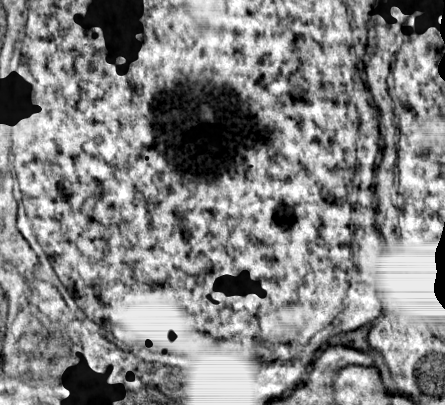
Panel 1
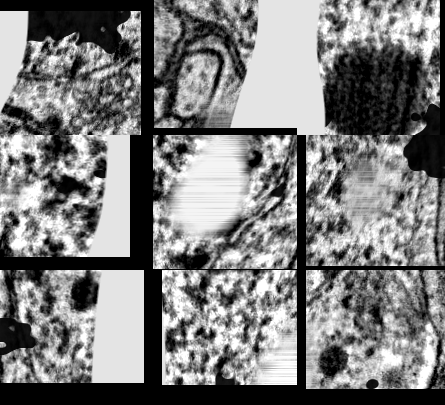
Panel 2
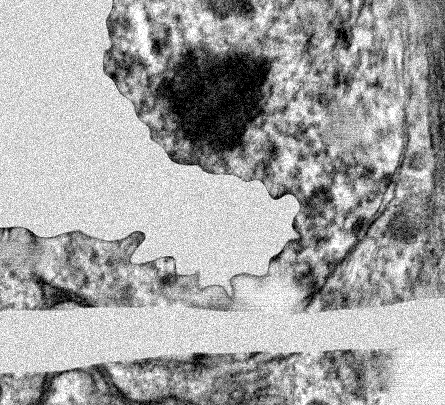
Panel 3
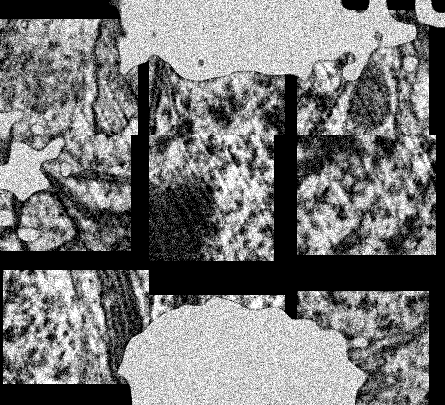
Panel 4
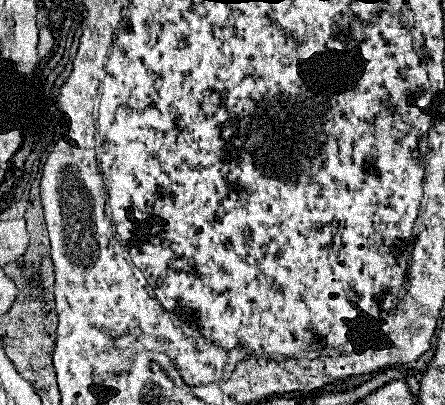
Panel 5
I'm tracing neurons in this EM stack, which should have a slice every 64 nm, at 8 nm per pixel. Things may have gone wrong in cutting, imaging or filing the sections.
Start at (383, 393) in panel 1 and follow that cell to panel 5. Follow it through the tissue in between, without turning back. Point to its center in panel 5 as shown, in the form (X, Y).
(389, 404)

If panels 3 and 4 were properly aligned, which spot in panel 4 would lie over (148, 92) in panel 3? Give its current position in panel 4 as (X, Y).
(254, 123)

